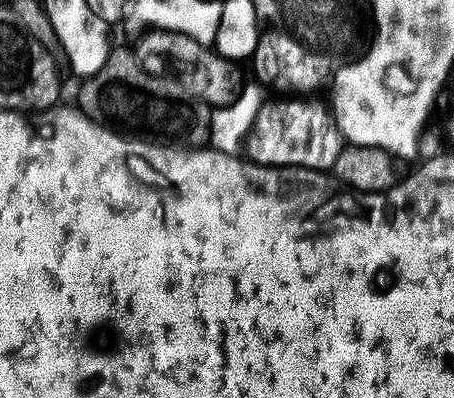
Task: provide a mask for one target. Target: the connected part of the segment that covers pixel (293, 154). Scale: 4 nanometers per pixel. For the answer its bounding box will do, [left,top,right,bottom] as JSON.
[246,95,342,171]

